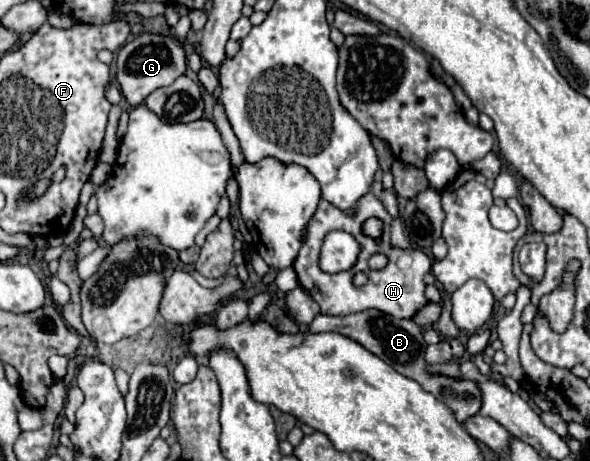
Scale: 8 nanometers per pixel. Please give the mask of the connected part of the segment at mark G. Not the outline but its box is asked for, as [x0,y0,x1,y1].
[116,34,186,108]

